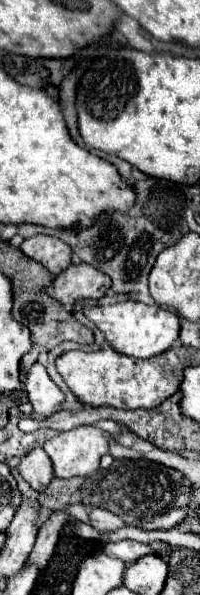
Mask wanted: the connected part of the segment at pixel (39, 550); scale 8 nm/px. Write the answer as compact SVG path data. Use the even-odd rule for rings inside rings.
M57 511L53 513L41 527L39 527L39 533L37 533L37 541L35 541L35 547L29 555L29 563L35 565L37 569L45 569L47 563L51 561L53 553L55 553L55 545L57 545L57 539L59 539L59 531L61 527L65 525L67 521L67 513L65 511Z

